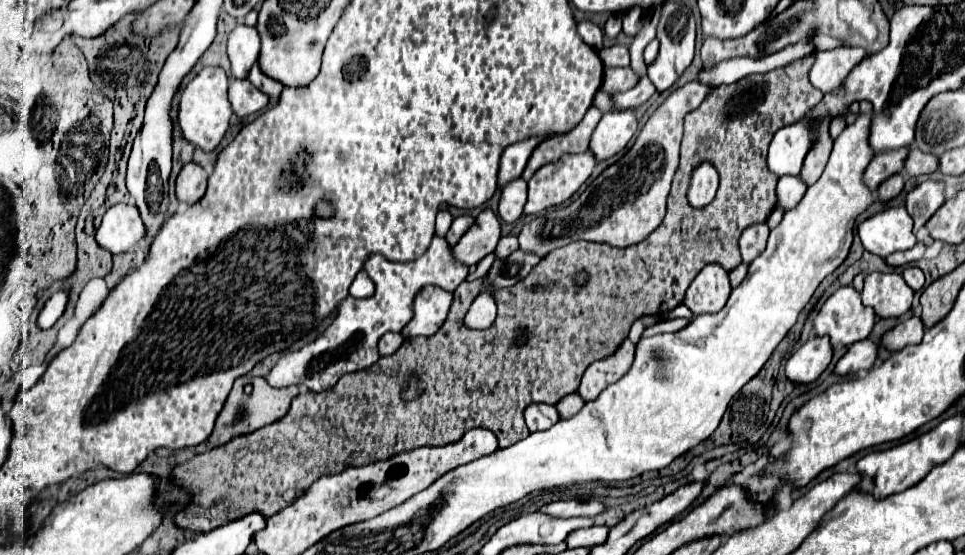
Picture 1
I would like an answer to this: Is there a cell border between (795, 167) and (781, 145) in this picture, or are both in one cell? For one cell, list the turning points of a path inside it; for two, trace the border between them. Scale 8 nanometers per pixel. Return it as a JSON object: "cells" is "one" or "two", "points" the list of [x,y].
{"cells":"one","points":[[784,158]]}

